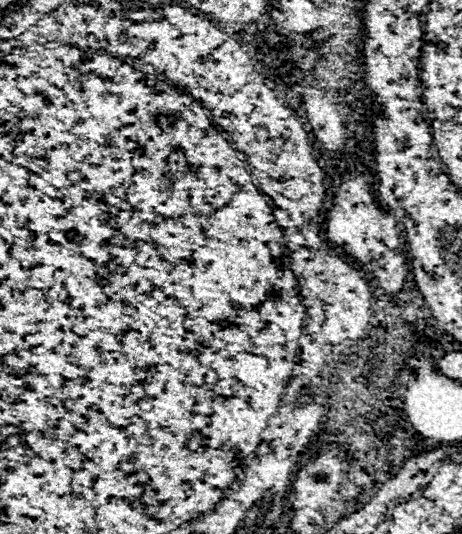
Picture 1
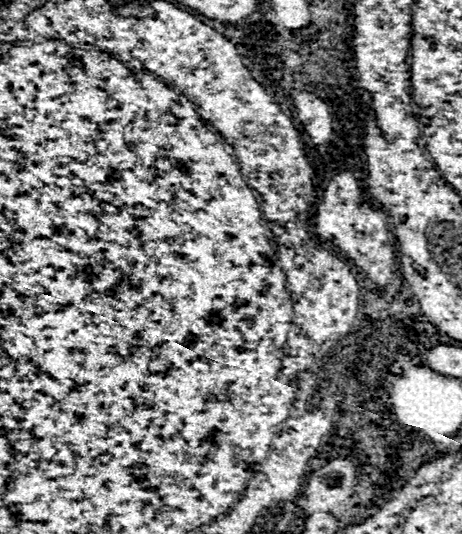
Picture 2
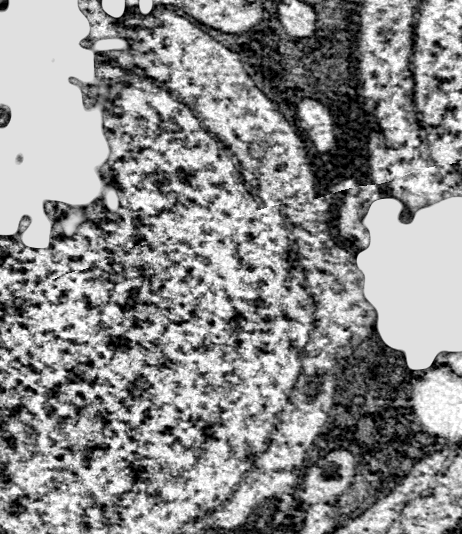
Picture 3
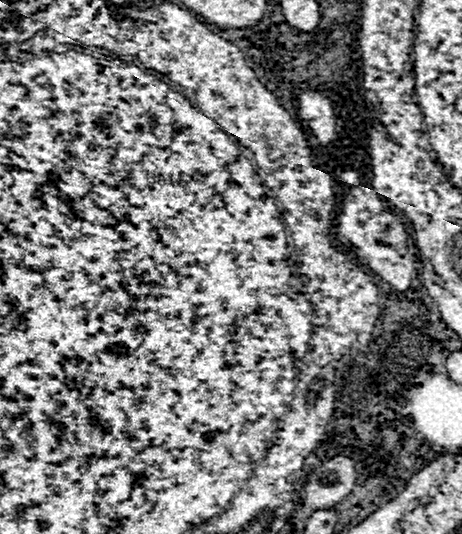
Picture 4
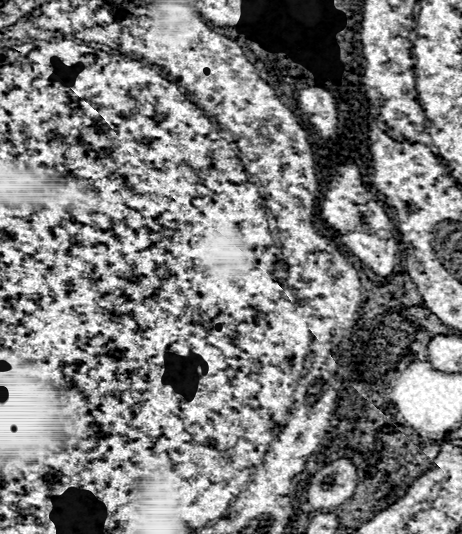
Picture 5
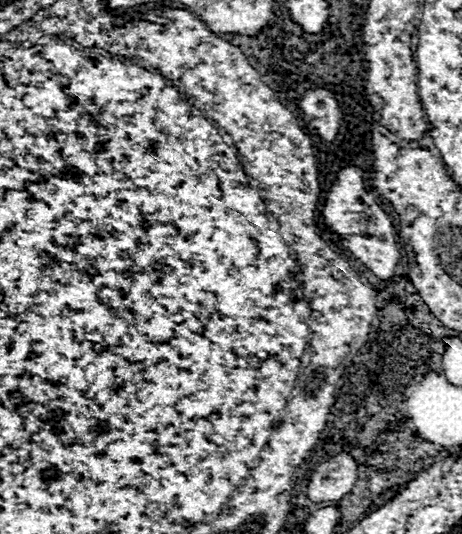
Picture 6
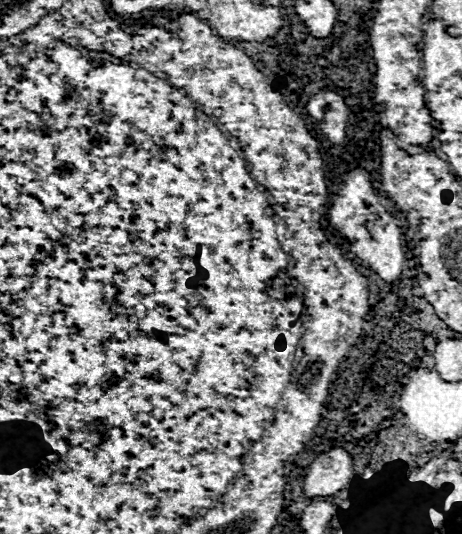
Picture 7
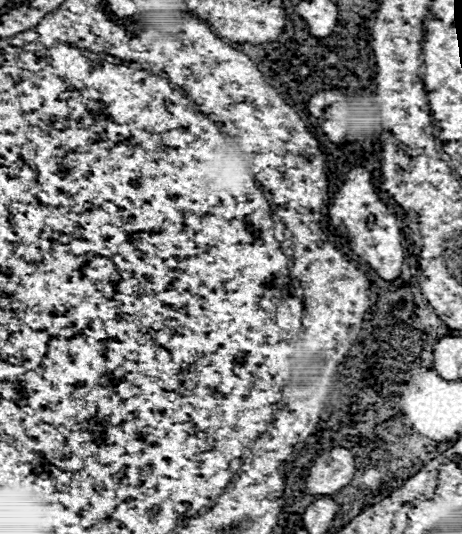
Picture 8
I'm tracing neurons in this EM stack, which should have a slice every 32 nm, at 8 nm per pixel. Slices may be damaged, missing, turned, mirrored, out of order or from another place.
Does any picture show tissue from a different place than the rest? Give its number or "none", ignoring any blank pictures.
none

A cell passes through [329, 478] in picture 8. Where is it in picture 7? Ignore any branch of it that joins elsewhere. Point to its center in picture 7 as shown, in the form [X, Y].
[330, 473]

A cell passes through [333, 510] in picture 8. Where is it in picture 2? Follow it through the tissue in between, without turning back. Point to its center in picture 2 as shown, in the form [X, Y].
[322, 528]

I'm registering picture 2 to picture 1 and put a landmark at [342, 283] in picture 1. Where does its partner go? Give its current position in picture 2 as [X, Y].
[330, 278]

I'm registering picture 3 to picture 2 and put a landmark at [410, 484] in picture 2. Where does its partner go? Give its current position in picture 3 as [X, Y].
[407, 476]

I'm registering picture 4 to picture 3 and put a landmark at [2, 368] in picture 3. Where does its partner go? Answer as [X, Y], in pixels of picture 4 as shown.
[2, 376]

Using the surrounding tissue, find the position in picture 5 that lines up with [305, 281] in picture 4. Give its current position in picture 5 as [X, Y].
[287, 267]

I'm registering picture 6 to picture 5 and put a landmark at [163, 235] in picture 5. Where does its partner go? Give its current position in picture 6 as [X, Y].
[161, 230]

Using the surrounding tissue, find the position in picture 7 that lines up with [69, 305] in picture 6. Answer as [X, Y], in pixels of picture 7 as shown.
[62, 301]

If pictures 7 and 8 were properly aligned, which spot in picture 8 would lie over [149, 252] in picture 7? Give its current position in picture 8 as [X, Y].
[149, 252]

